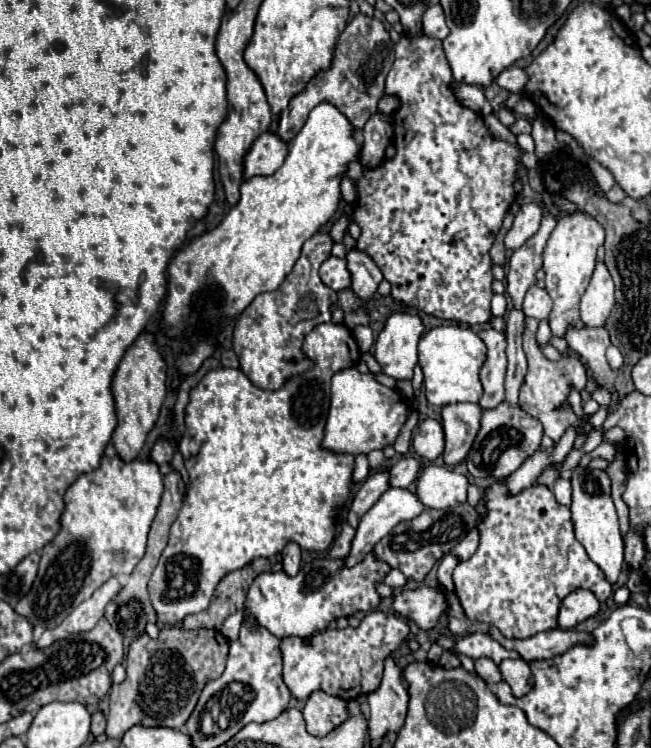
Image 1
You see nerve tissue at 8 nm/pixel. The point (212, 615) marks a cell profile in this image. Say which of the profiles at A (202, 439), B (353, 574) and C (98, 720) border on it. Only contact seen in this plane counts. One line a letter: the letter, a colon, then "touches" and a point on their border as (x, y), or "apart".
A: touches (219, 582)
B: touches (250, 584)
C: apart

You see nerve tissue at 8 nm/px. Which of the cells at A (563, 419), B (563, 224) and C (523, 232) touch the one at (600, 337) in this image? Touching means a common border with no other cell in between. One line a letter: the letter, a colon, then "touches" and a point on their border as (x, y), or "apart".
A: touches (585, 365)
B: touches (573, 325)
C: apart

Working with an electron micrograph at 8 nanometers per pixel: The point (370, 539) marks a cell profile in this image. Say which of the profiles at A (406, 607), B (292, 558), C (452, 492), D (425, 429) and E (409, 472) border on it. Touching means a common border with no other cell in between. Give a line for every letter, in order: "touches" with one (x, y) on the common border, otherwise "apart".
A: apart
B: apart
C: touches (419, 500)
D: apart
E: touches (399, 487)

